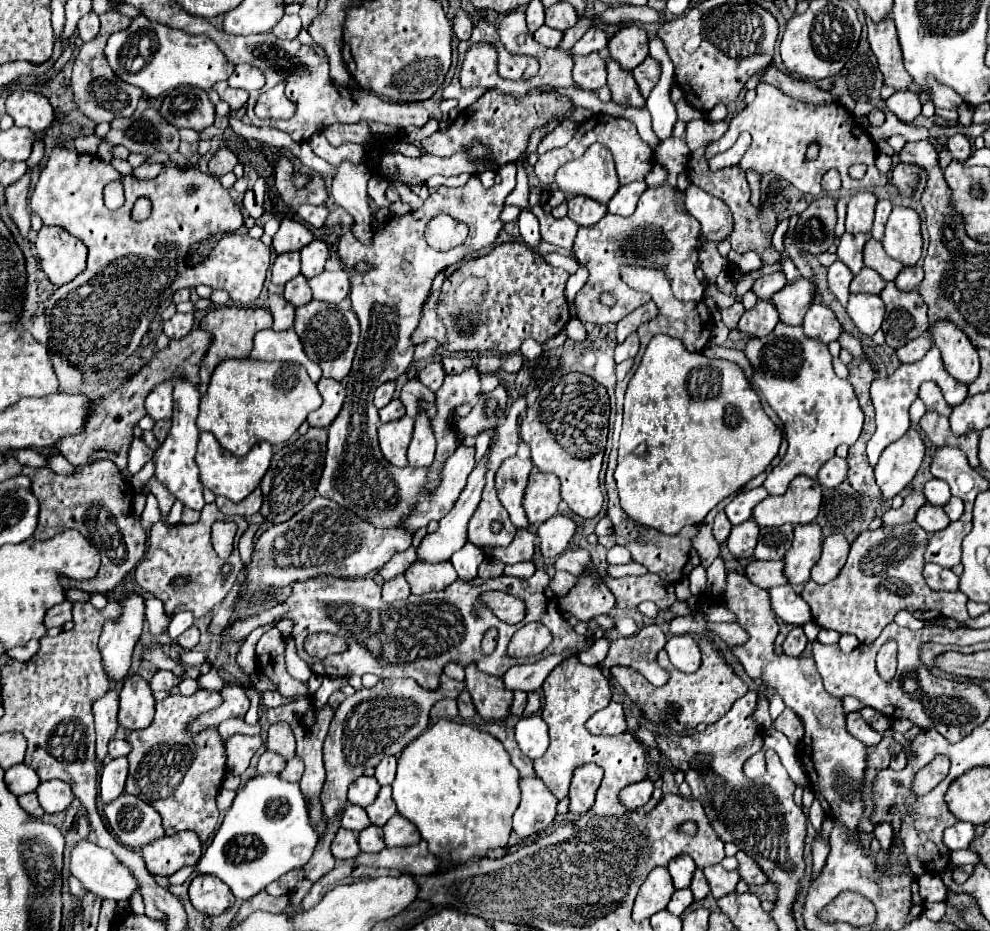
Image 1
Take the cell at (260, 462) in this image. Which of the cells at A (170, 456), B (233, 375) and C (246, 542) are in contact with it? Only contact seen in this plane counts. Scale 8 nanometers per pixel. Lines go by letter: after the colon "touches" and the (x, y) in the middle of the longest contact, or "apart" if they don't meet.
A: touches (196, 462)
B: touches (230, 451)
C: apart

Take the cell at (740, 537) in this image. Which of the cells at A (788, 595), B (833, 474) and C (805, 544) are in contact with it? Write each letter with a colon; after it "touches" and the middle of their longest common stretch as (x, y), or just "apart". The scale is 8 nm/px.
A: apart
B: apart
C: apart

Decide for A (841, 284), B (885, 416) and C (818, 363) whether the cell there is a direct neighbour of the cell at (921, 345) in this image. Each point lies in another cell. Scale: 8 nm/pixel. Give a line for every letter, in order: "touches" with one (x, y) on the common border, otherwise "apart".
A: apart
B: touches (920, 359)
C: apart

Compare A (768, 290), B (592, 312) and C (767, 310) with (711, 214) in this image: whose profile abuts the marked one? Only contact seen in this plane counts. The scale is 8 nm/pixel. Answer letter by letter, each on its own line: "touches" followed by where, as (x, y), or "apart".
A: apart
B: touches (695, 219)
C: apart

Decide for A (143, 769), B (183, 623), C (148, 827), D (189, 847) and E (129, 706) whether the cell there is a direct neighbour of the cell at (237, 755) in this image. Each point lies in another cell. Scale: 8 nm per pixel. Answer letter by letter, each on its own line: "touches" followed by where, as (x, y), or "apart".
A: touches (226, 758)
B: apart
C: apart
D: apart
E: apart

